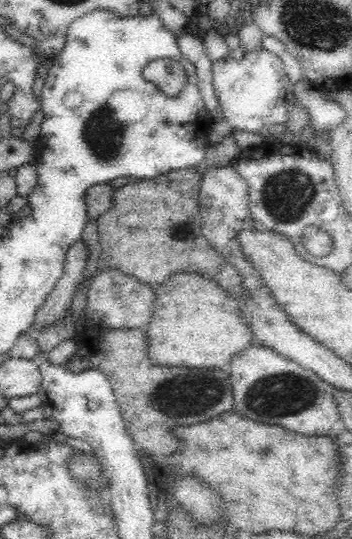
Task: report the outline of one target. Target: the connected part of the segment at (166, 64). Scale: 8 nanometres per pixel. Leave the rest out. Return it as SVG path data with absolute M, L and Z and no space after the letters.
M170 58L155 59L150 62L144 68L143 78L146 82L154 83L167 96L175 96L182 91L187 81L182 64Z

